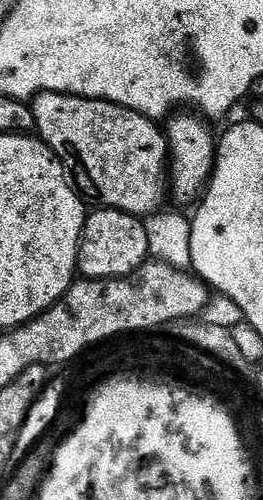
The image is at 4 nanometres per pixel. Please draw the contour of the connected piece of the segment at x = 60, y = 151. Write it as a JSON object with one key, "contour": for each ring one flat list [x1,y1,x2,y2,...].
{"contour":[[46,91,32,100,32,123,36,131,38,127,41,142,57,156,73,186,87,200,95,199,95,204,103,208,135,217,149,217,161,208,158,206,162,203,162,174,168,171,168,144,163,128,155,120,103,99]]}

